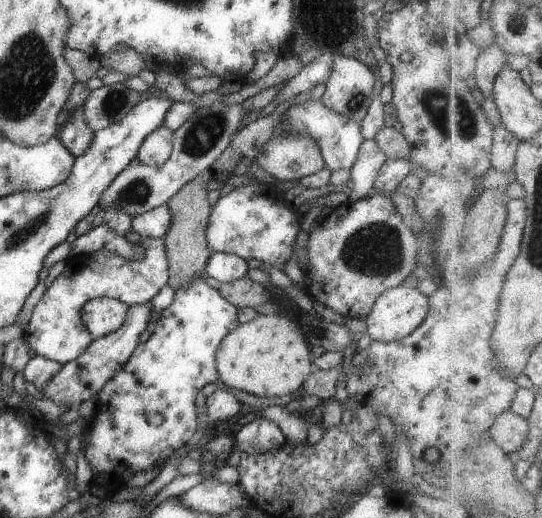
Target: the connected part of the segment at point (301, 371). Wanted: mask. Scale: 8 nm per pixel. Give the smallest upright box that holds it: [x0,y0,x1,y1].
[215,314,310,398]

